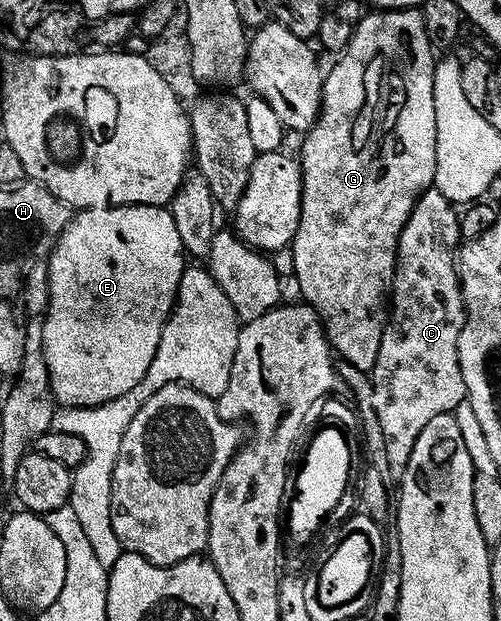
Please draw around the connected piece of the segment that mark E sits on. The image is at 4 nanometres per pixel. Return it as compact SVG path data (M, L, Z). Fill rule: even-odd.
M92 207L82 209L71 218L57 243L53 244L48 255L50 264L50 308L44 316L44 353L46 364L50 370L50 387L54 390L55 400L63 408L101 407L103 403L111 403L124 393L132 393L140 381L152 369L152 361L160 349L162 330L166 328L168 308L177 300L180 281L188 266L188 256L180 241L180 232L176 230L176 221L170 216L166 207Z

